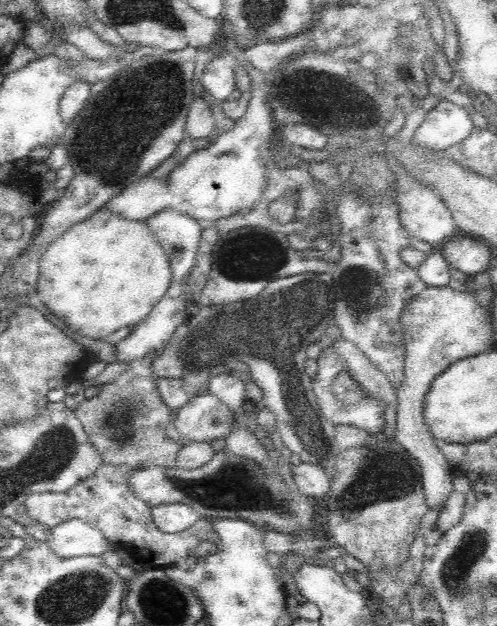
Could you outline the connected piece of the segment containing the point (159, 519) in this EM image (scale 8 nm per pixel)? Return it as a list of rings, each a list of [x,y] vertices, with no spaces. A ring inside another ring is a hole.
[[[170,503],[152,508],[151,516],[160,531],[172,534],[188,529],[201,518],[201,513],[186,503]]]

